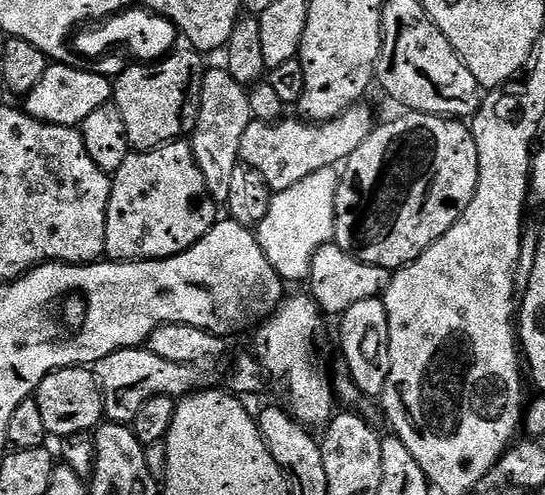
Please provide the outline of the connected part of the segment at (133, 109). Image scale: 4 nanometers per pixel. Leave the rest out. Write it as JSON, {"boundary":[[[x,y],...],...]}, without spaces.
{"boundary":[[[184,46],[184,49],[182,49],[181,52],[176,52],[176,51],[177,50],[169,51],[167,54],[161,56],[160,59],[151,62],[129,63],[127,65],[129,68],[126,69],[125,72],[121,74],[120,81],[118,79],[115,81],[114,102],[123,115],[131,139],[136,142],[139,142],[139,140],[141,140],[141,142],[144,143],[141,145],[159,146],[161,144],[166,144],[177,138],[183,137],[185,135],[183,132],[188,132],[188,134],[195,133],[196,122],[200,118],[200,95],[202,94],[202,86],[204,85],[204,73],[206,71],[206,63],[204,64],[203,58],[200,57],[203,55],[201,55],[201,53],[197,51],[197,49],[191,46]]]}

